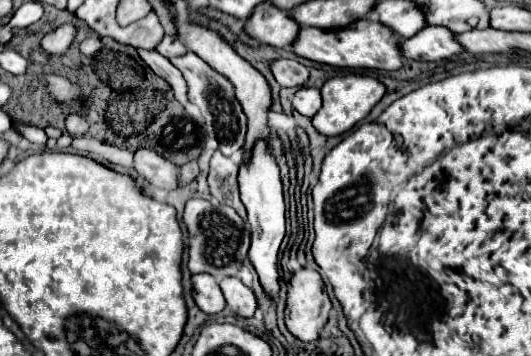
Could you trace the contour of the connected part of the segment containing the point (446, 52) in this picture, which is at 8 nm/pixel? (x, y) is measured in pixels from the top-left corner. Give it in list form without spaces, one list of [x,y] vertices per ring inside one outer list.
[[[426,26],[418,36],[400,40],[400,48],[406,54],[406,58],[412,60],[444,60],[454,54],[462,54],[464,46],[456,40],[456,34],[448,28],[438,26]]]

